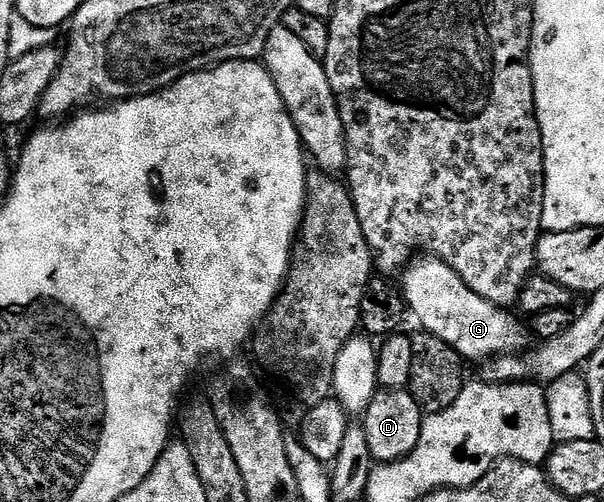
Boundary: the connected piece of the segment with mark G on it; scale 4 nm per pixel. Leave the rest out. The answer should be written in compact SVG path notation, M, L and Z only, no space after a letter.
M425 256L425 261L413 260L403 270L402 292L411 316L421 321L427 332L442 339L465 359L487 359L497 355L516 355L525 348L529 330L507 308L482 299L444 261Z

